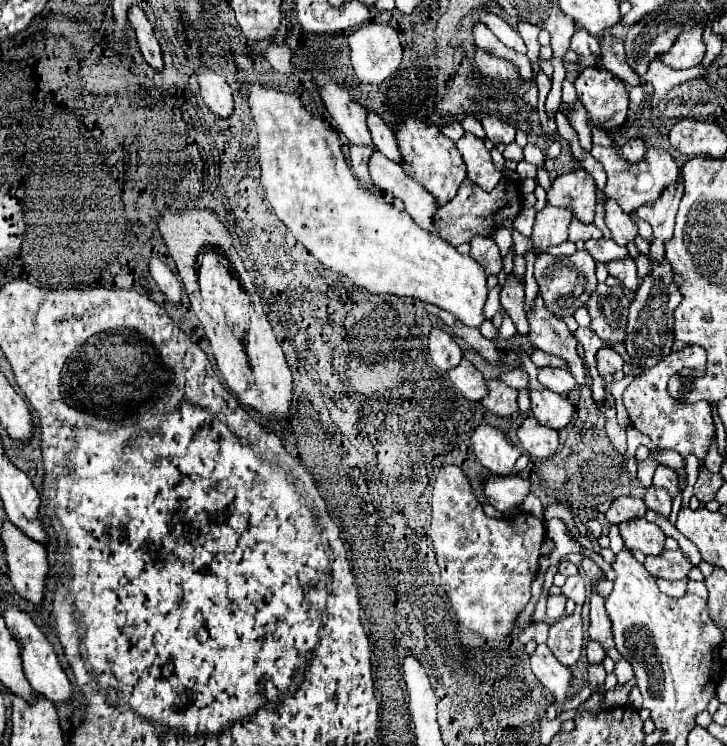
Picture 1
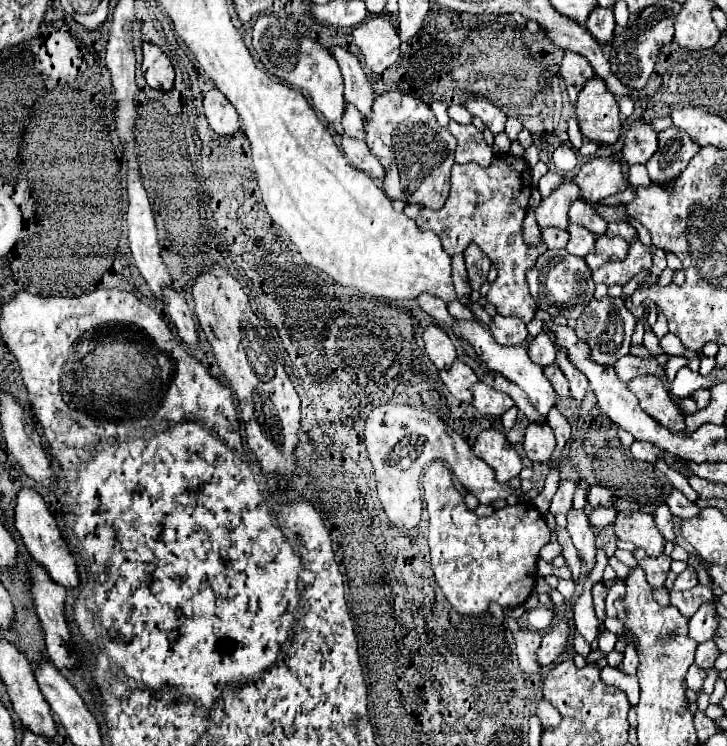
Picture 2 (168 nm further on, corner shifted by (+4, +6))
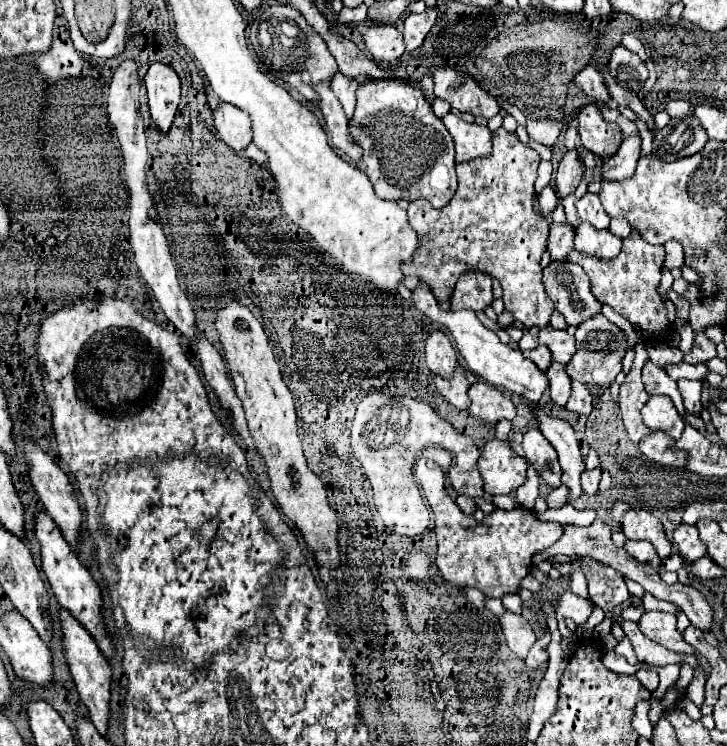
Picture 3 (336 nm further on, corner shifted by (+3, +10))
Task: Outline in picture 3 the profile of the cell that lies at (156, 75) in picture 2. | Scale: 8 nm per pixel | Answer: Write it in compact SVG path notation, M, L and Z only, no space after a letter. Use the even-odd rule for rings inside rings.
M154 62L144 76L144 84L148 90L152 120L162 132L168 132L180 102L180 78L172 66Z

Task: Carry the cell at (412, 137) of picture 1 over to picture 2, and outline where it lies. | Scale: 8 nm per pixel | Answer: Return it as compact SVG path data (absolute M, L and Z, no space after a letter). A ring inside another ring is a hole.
M387 90L373 100L371 114L365 116L363 122L365 122L365 134L367 134L365 142L371 150L371 154L385 168L383 192L387 194L387 198L403 200L405 204L417 202L431 210L443 208L443 204L449 196L449 172L451 172L451 166L455 164L457 140L455 140L455 136L451 136L451 132L447 132L447 128L437 124L431 108L423 100L413 98L411 94L403 94L401 90Z

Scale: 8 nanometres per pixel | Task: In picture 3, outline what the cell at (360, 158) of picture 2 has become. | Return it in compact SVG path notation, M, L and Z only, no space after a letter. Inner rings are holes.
M322 84L316 86L316 92L320 96L320 110L324 114L326 130L328 130L328 136L332 138L334 148L338 148L350 162L360 162L362 152L348 132L348 120L342 110L342 104L334 96L334 92L330 88L322 88Z

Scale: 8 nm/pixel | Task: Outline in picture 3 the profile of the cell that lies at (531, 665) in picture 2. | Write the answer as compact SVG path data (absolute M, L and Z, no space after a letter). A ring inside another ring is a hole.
M506 610L504 616L500 616L500 624L508 642L508 648L518 656L518 658L526 658L530 646L536 642L536 634L534 628L528 620L524 620L518 614L512 614Z

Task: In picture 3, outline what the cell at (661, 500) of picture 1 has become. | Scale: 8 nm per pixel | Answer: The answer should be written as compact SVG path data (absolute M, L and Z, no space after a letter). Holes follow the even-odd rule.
M680 524L674 532L672 532L672 544L678 548L678 552L682 556L686 556L686 560L698 560L702 556L706 556L706 546L700 542L698 538L698 530L690 524Z

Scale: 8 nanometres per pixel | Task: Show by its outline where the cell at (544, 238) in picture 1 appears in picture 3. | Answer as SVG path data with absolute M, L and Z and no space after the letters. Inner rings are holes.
M572 150L568 152L560 166L558 166L558 172L556 172L556 194L560 198L566 198L570 196L578 184L582 180L582 166L580 166L580 160L578 160L578 152Z

